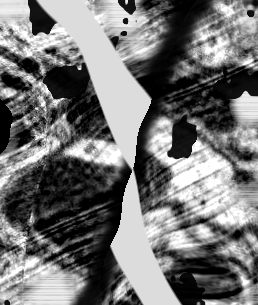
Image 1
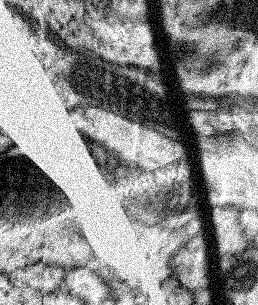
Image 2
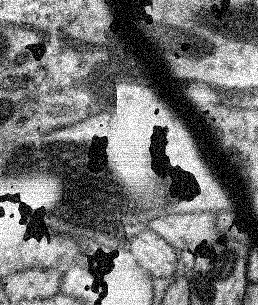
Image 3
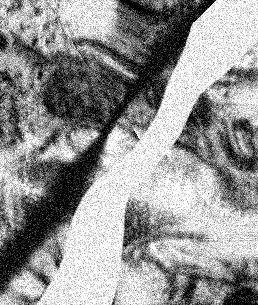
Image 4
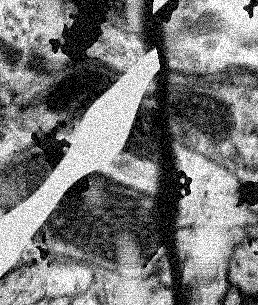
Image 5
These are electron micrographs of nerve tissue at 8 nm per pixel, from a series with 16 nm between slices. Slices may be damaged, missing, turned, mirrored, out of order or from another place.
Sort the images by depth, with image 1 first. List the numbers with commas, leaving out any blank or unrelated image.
1, 5, 2, 4, 3

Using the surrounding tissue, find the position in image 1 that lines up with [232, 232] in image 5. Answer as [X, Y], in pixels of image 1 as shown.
[244, 235]

